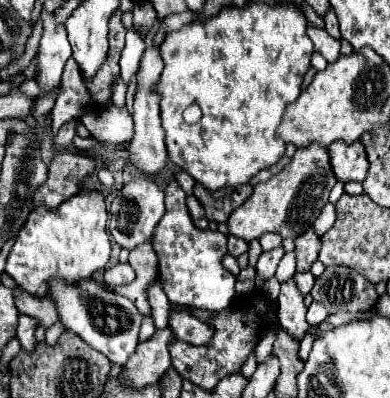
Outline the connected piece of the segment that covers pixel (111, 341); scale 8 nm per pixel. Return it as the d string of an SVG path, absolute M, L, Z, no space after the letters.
M53 280L49 296L57 300L59 318L67 326L67 330L79 334L91 348L105 354L111 364L123 366L127 358L135 352L137 334L139 334L143 316L137 312L133 302L129 302L125 296L105 290L95 280L85 280L85 282L79 282L77 286L69 286L65 282Z

